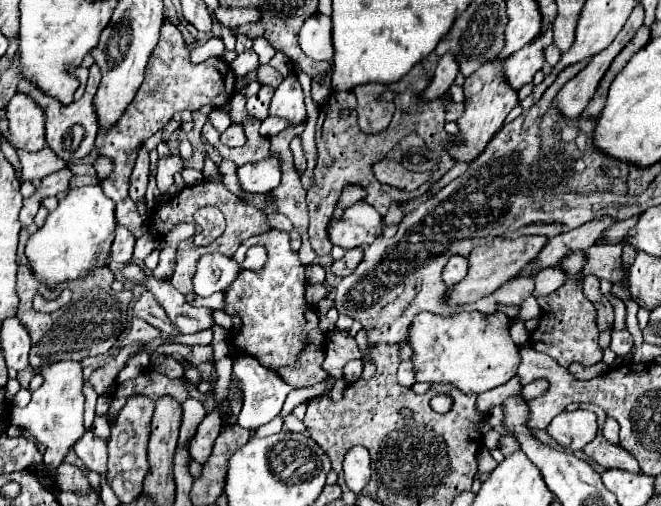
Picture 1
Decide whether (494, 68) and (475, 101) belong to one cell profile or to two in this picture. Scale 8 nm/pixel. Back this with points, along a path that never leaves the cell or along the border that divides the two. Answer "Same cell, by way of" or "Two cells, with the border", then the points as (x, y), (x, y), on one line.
Same cell, by way of (495, 84)

